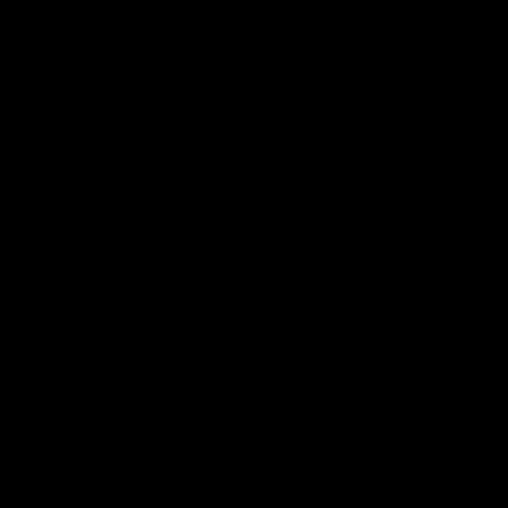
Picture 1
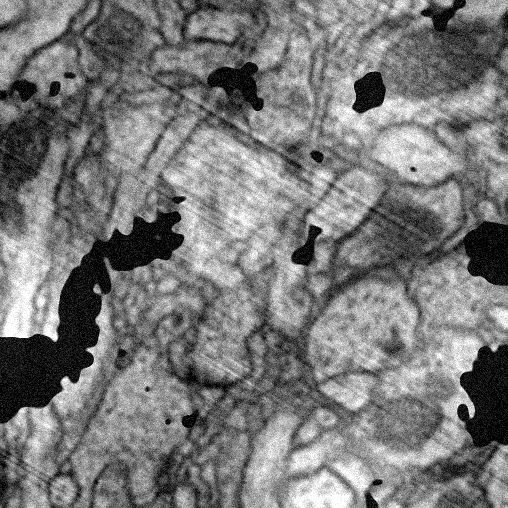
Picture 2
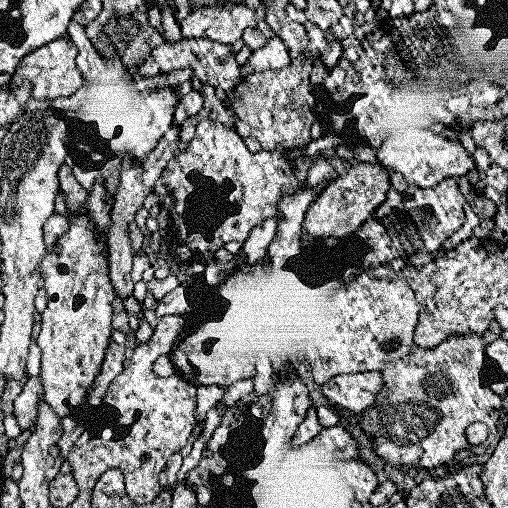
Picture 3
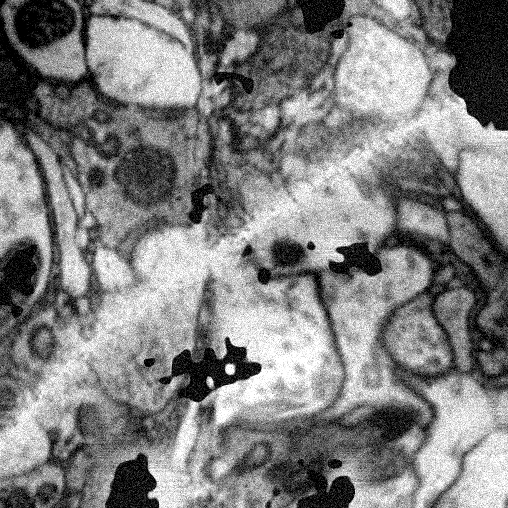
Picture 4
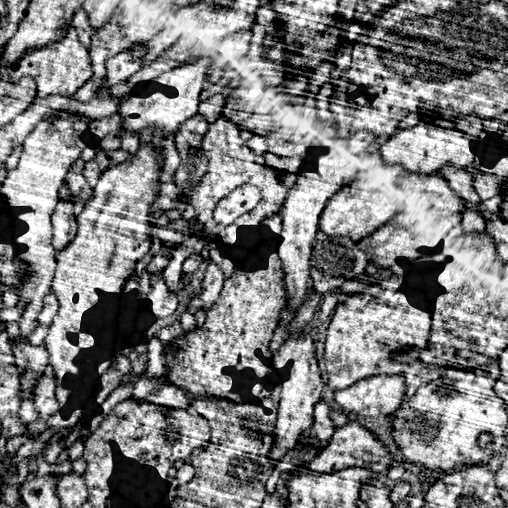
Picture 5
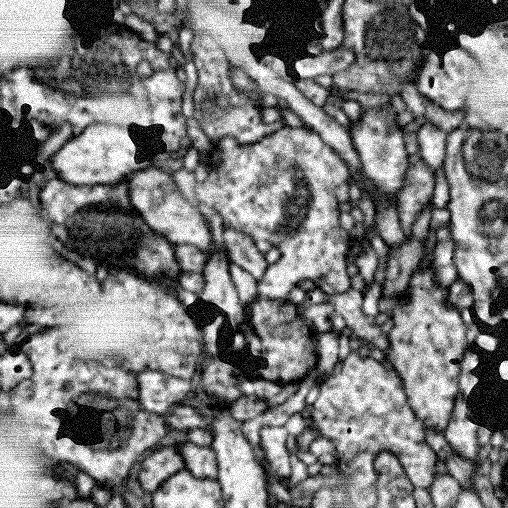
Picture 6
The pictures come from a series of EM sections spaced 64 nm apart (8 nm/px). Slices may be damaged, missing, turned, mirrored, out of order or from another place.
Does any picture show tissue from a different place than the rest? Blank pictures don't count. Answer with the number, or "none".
4

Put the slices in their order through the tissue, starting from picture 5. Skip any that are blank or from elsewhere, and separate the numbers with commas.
5, 3, 2, 6

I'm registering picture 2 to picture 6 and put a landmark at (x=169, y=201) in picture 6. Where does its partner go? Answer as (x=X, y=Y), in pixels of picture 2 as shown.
(x=338, y=201)

